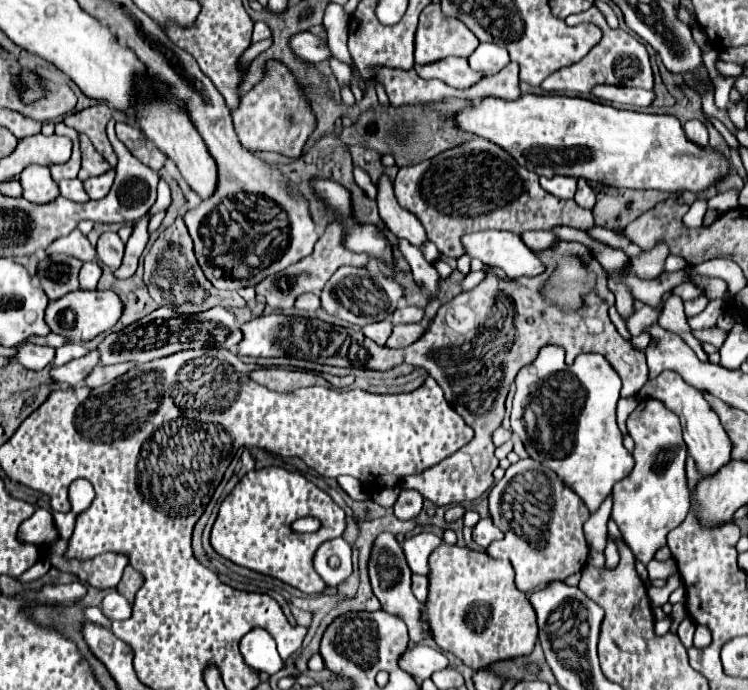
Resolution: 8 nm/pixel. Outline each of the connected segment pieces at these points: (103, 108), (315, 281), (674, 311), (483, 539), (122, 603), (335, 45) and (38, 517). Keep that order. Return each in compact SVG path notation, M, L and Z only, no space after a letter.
M94 105L94 107L88 107L84 111L66 115L64 123L68 127L74 127L80 133L86 133L90 137L92 145L96 147L96 151L112 167L116 167L116 155L114 155L114 151L110 147L110 141L106 137L106 123L110 121L110 117L112 117L112 109L108 105Z
M330 223L324 231L324 235L318 239L314 253L296 261L294 265L286 267L284 271L280 271L278 275L266 277L256 285L256 295L264 295L266 305L272 309L290 309L294 305L294 299L302 293L318 293L322 291L322 287L326 285L326 281L334 275L334 271L342 265L354 265L354 267L362 267L368 263L366 255L358 255L352 251L346 251L346 247L342 247L340 243L342 239L342 225L340 223Z
M670 295L668 301L664 303L662 311L660 311L660 317L658 317L658 325L662 329L668 329L676 335L682 337L682 341L698 355L700 361L708 361L708 355L706 351L702 349L702 341L698 341L688 325L688 319L684 315L684 309L682 309L682 299L678 295Z
M480 519L474 527L474 533L472 533L474 541L480 545L480 547L488 547L492 541L496 539L502 539L502 531L498 531L498 527L494 527L492 519Z
M114 589L102 599L100 609L110 621L114 621L114 619L128 619L130 617L130 603L120 593L116 593Z
M328 3L324 11L324 27L326 27L328 45L334 56L341 62L351 66L352 58L348 51L350 16L338 3Z
M36 509L34 515L30 519L26 519L18 529L18 539L22 543L36 545L36 547L52 545L56 541L56 537L58 535L56 535L56 529L54 529L52 515L46 509Z

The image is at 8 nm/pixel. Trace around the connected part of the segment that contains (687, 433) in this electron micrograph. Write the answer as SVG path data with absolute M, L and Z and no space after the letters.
M662 371L658 377L650 379L638 393L642 399L646 397L654 397L660 399L670 411L674 411L680 417L682 423L682 431L684 431L684 441L688 445L688 453L696 463L696 471L702 477L710 477L714 473L718 473L728 461L730 461L730 439L724 433L718 415L710 409L710 405L706 403L706 399L702 397L702 393L694 387L690 387L688 383L682 381L680 375L672 373L672 371Z

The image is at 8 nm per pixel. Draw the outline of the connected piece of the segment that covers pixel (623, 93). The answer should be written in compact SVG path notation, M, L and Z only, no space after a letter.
M596 85L592 89L592 95L598 99L606 101L616 101L616 103L626 103L626 105L636 105L636 107L648 107L654 99L652 91L640 89L640 87L622 87L622 85Z

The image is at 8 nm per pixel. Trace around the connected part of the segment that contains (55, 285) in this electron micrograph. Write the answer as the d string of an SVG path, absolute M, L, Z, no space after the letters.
M56 255L40 261L38 265L38 279L48 295L48 299L58 299L74 289L78 289L78 271L82 267L80 259Z

